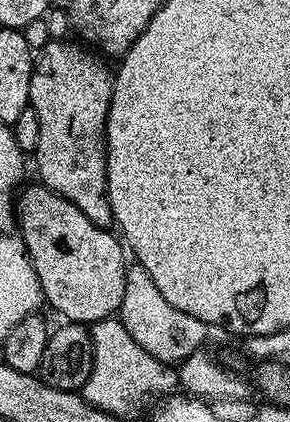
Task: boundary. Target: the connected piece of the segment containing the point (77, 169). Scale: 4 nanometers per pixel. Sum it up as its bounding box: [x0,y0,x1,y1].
[29,40,115,228]

